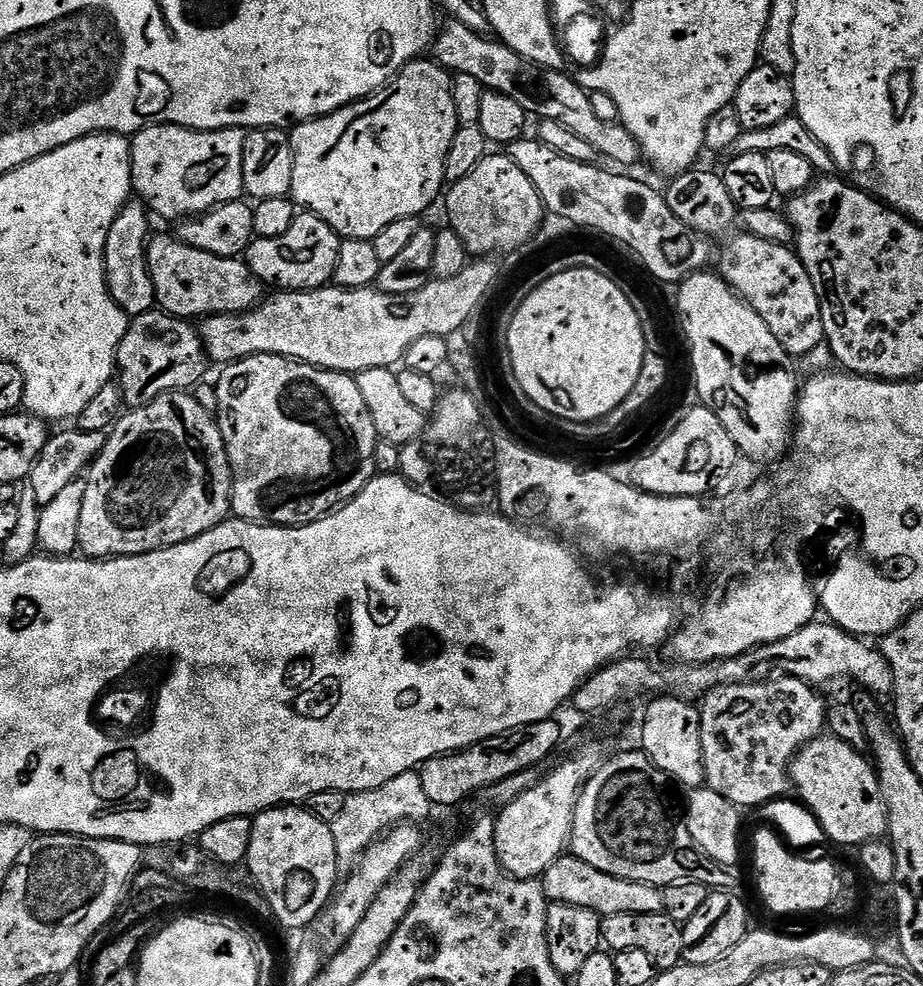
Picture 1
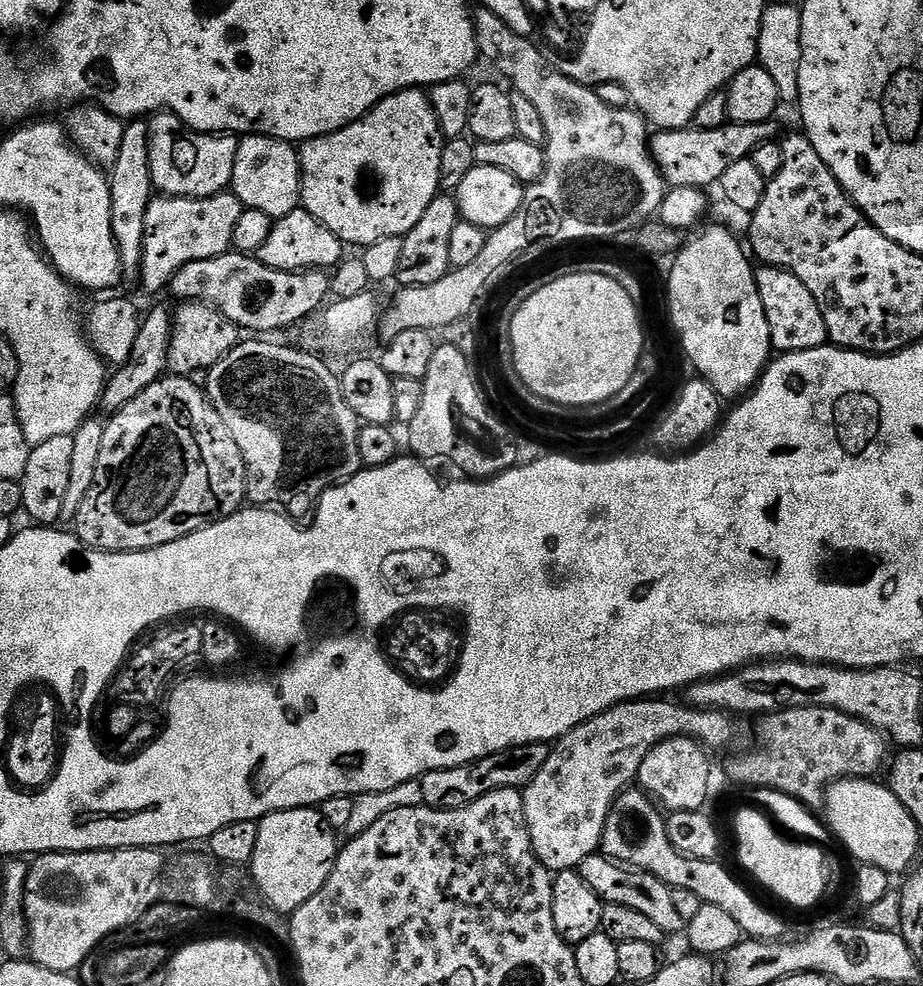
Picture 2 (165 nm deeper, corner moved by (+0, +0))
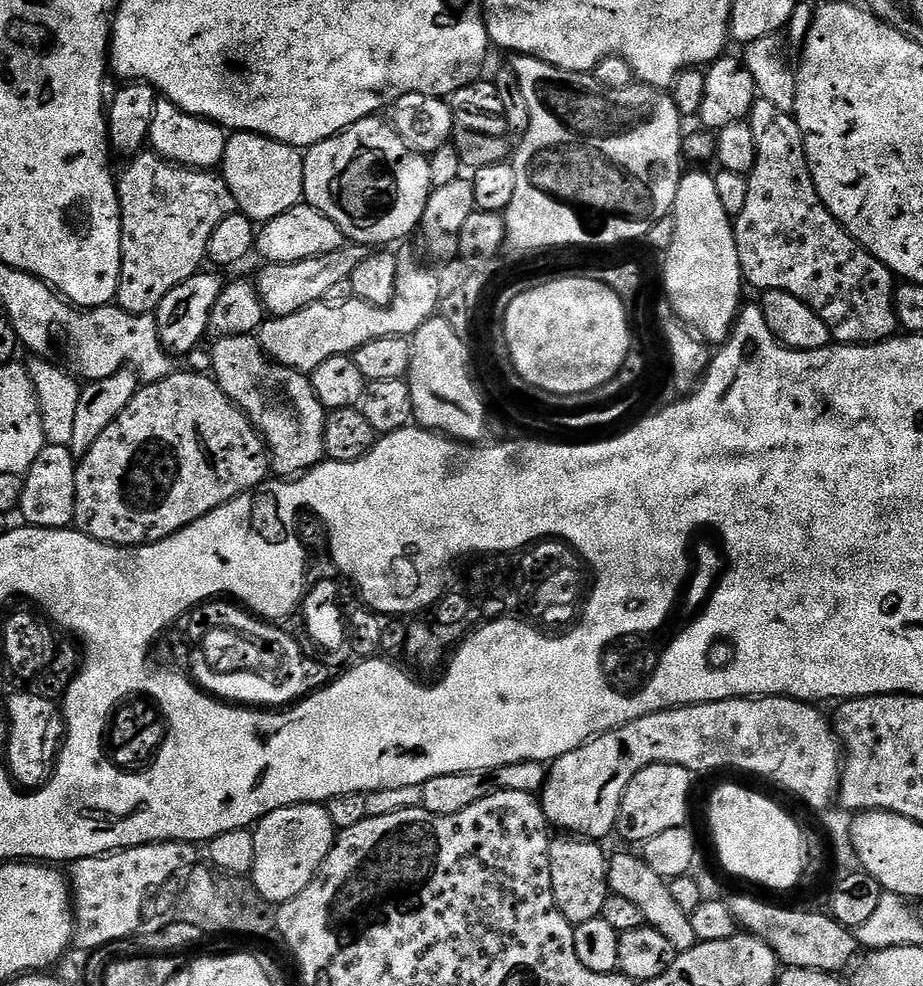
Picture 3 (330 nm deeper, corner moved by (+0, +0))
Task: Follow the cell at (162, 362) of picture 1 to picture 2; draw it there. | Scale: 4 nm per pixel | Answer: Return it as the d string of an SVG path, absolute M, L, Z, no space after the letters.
M190 300L179 305L180 310L176 310L172 317L172 337L168 350L168 372L191 377L192 372L207 373L230 350L234 350L242 340L242 329L226 314L222 314L219 308L214 308L210 304L203 304L197 300Z

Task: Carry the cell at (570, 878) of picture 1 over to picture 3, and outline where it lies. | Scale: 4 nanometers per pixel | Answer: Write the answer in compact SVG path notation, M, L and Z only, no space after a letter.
M620 852L616 857L613 855L608 862L608 890L611 895L627 898L633 906L638 906L645 925L656 928L676 953L690 950L697 944L691 916L678 907L678 901L670 894L668 881L663 880L655 870L650 870L643 855L636 853L635 856L632 852Z

